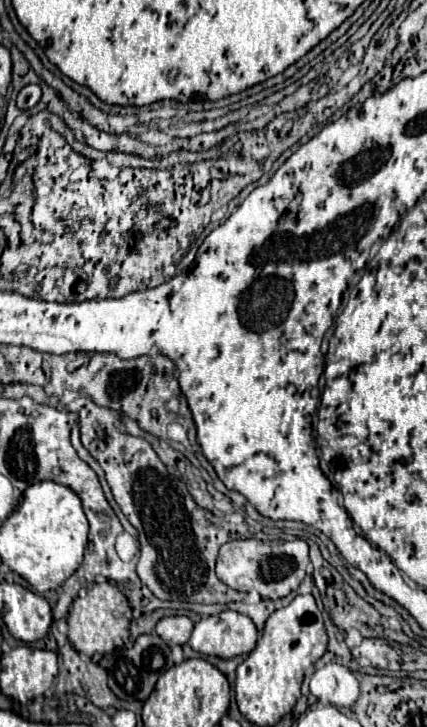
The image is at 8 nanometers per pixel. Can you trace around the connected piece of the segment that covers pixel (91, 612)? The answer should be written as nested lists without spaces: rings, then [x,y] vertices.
[[[103,582],[87,588],[81,596],[77,596],[69,610],[69,640],[77,652],[87,656],[107,654],[113,648],[122,648],[129,641],[129,602],[121,594],[121,590],[113,582]]]

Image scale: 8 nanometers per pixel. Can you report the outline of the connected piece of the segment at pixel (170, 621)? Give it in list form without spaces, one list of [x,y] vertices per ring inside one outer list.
[[[165,616],[157,622],[155,632],[161,636],[161,640],[165,640],[169,646],[183,646],[191,632],[193,632],[193,622],[187,616]]]

